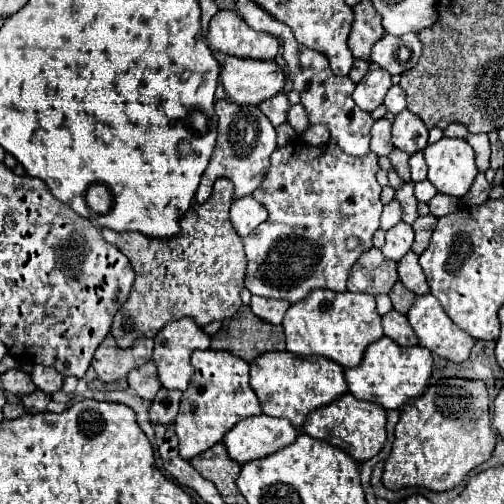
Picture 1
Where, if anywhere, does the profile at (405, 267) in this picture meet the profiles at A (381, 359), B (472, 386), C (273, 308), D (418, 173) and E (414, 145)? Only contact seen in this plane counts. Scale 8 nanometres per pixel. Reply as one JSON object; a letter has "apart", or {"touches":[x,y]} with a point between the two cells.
{"A":"apart","B":"apart","C":"apart","D":"apart","E":"apart"}

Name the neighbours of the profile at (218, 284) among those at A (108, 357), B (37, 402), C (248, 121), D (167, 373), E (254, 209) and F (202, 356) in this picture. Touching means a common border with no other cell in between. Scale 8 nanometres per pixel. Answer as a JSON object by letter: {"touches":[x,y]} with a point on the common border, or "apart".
{"A":{"touches":[132,344]},"B":"apart","C":{"touches":[212,189]},"D":{"touches":[179,319]},"E":{"touches":[231,221]},"F":"apart"}

